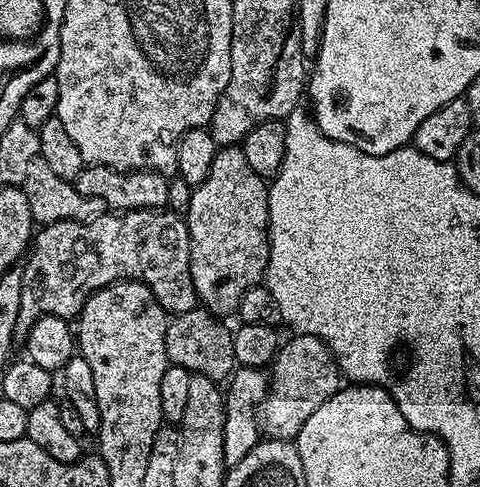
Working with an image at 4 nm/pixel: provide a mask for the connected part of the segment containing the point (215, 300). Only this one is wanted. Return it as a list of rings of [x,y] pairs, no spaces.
[[[242,145],[218,147],[213,156],[213,168],[209,168],[209,176],[205,176],[203,183],[192,189],[185,221],[191,241],[193,288],[196,299],[216,316],[234,315],[239,309],[241,296],[245,296],[249,288],[260,285],[264,281],[271,247],[271,241],[267,235],[268,189],[265,179],[257,176],[257,172],[253,172]]]

